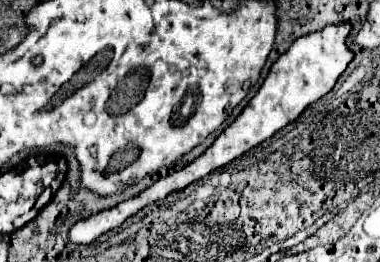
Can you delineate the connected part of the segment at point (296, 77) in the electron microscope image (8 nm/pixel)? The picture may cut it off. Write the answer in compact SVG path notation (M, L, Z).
M342 22L342 24L332 24L326 26L318 32L300 36L270 68L264 84L260 86L258 94L248 102L248 106L242 110L242 114L228 126L222 130L222 134L214 140L214 144L210 148L206 148L194 162L190 162L188 166L184 166L182 170L170 172L168 176L160 178L158 182L154 182L150 188L146 188L144 192L140 192L138 196L124 200L108 210L96 212L84 220L78 220L70 230L68 230L68 238L72 244L90 244L92 240L96 240L100 234L120 226L126 218L130 218L132 214L136 214L138 210L142 210L144 206L152 204L158 198L166 198L170 192L182 190L188 184L204 178L206 174L210 174L212 170L232 162L234 158L242 156L244 152L248 152L250 148L258 146L262 140L274 136L280 128L284 128L286 124L294 122L312 102L320 100L324 94L328 94L336 80L340 78L340 74L346 70L346 66L350 64L350 60L354 58L354 52L346 46L346 38L350 34L352 26L350 22Z

